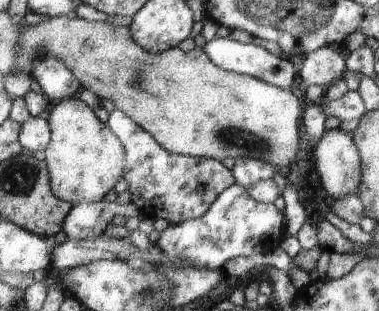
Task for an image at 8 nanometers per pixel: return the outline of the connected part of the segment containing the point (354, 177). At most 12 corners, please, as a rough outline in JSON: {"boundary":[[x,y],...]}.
{"boundary":[[327,130],[314,164],[334,199],[361,190],[363,162],[352,132]]}

